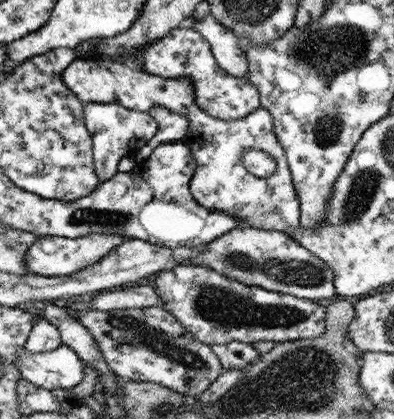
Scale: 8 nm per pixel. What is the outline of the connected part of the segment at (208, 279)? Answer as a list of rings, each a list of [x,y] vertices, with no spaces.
[[[195,263],[176,265],[169,271],[157,273],[154,291],[164,304],[164,309],[170,312],[179,324],[183,326],[192,337],[204,345],[226,345],[233,341],[240,343],[257,343],[258,341],[272,341],[278,343],[295,340],[314,339],[325,332],[326,307],[317,305],[314,300],[303,300],[299,297],[285,295],[256,286],[247,286],[239,281],[221,276],[219,272],[207,266]]]

